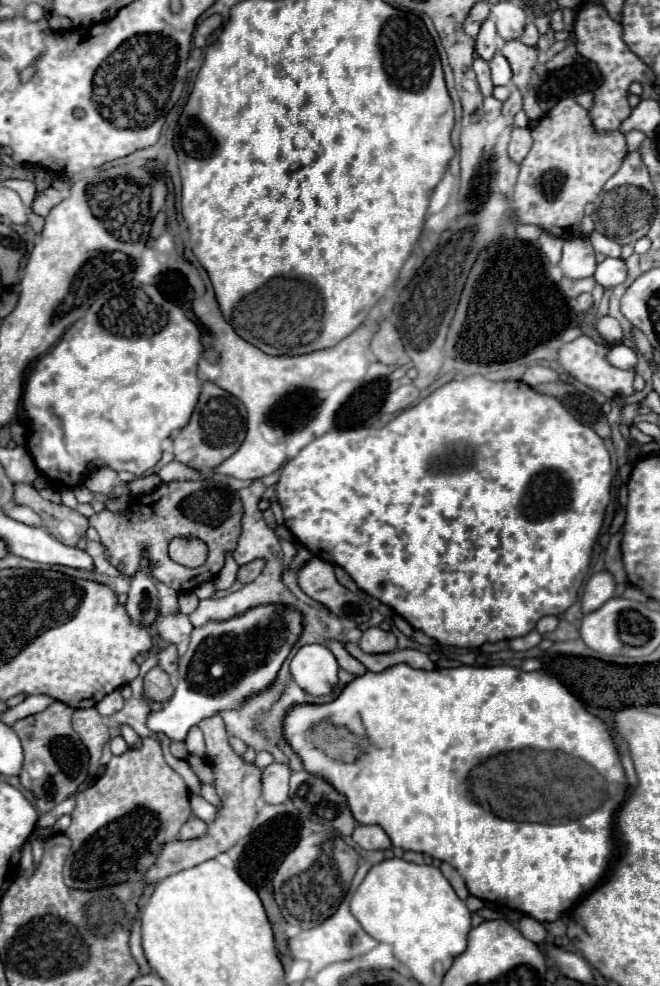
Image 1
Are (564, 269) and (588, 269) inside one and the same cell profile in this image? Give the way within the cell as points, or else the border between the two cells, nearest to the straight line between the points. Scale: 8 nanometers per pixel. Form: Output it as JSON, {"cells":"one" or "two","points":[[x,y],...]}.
{"cells":"one","points":[[576,267]]}

